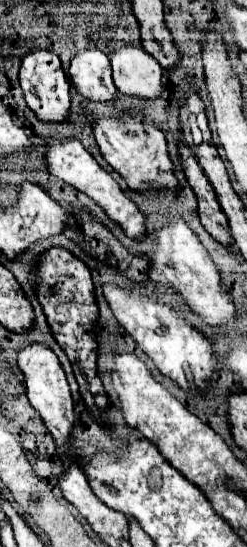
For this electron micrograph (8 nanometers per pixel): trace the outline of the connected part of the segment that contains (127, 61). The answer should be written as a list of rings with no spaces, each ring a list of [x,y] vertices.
[[[123,45],[111,55],[115,87],[133,97],[155,99],[161,93],[161,65],[143,47]]]

